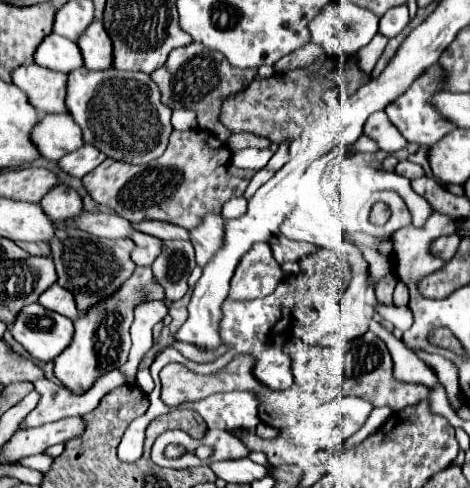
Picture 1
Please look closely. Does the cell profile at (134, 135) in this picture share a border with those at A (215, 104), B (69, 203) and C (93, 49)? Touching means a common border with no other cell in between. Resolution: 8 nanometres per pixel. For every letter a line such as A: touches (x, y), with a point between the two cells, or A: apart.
A: touches (160, 93)
B: apart
C: touches (98, 70)

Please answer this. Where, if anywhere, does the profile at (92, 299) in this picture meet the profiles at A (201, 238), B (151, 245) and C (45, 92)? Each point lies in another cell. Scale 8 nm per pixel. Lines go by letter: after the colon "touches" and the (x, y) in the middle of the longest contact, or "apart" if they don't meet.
A: apart
B: touches (132, 251)
C: apart

